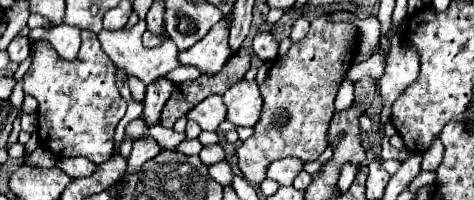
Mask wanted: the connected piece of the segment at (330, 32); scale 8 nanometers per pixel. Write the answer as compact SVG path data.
M320 16L312 20L308 36L300 40L298 44L292 44L292 48L278 56L268 72L268 78L262 82L262 98L264 98L264 110L260 122L254 126L254 134L242 142L242 146L236 150L238 154L238 168L242 176L252 184L262 184L266 180L268 164L274 160L296 156L300 160L318 160L324 148L328 146L326 132L328 124L334 114L334 98L340 88L340 82L346 78L346 72L352 64L354 52L358 46L358 28L354 24L346 22L328 22L328 16Z

